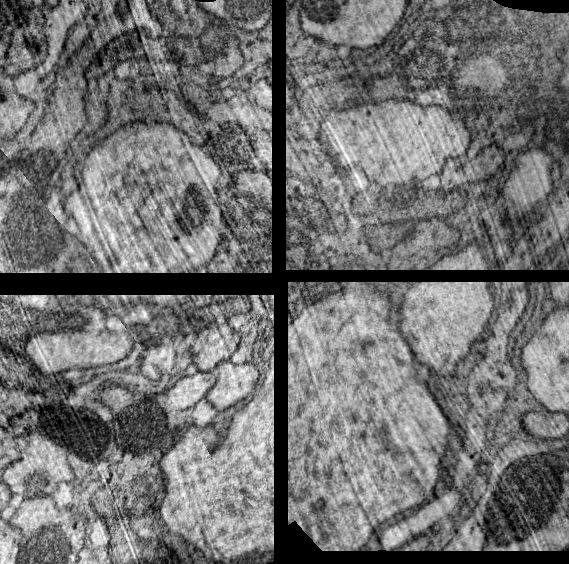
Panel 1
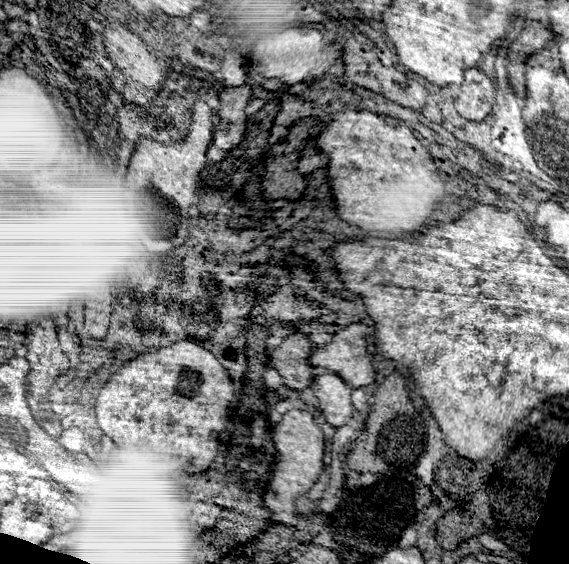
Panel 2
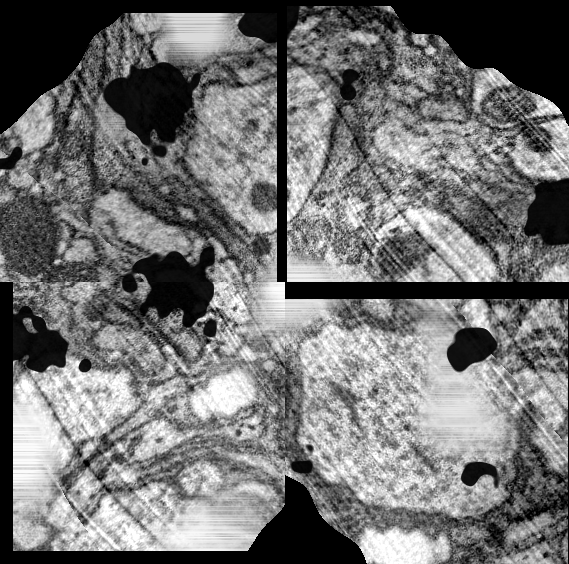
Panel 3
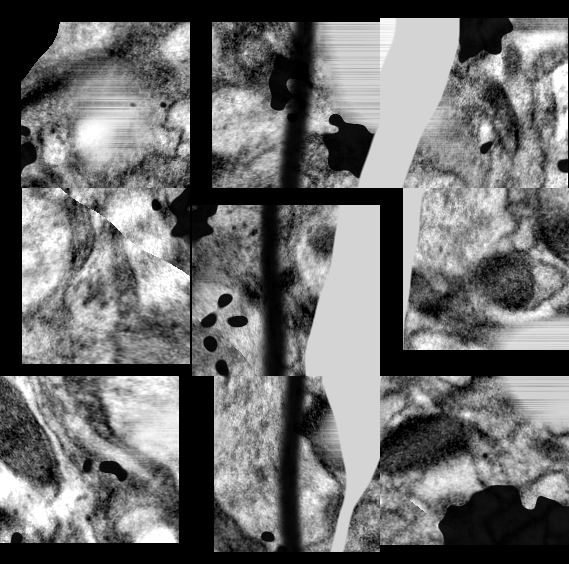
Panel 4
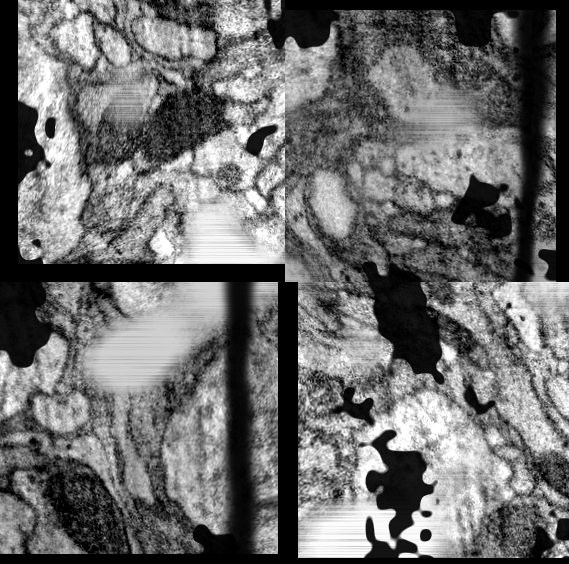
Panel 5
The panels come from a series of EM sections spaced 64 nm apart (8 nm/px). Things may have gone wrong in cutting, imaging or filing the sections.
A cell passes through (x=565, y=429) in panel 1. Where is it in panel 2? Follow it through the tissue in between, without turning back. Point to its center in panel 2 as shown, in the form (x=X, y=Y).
(x=476, y=98)

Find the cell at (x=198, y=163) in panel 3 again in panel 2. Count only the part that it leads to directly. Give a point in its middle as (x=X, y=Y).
(x=164, y=411)

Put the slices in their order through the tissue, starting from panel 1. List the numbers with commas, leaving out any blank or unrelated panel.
1, 4, 5, 3, 2

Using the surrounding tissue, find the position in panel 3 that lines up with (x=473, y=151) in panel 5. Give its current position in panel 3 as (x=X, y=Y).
(x=479, y=277)

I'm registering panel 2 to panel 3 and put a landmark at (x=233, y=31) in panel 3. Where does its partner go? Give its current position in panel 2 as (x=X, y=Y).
(x=80, y=475)

